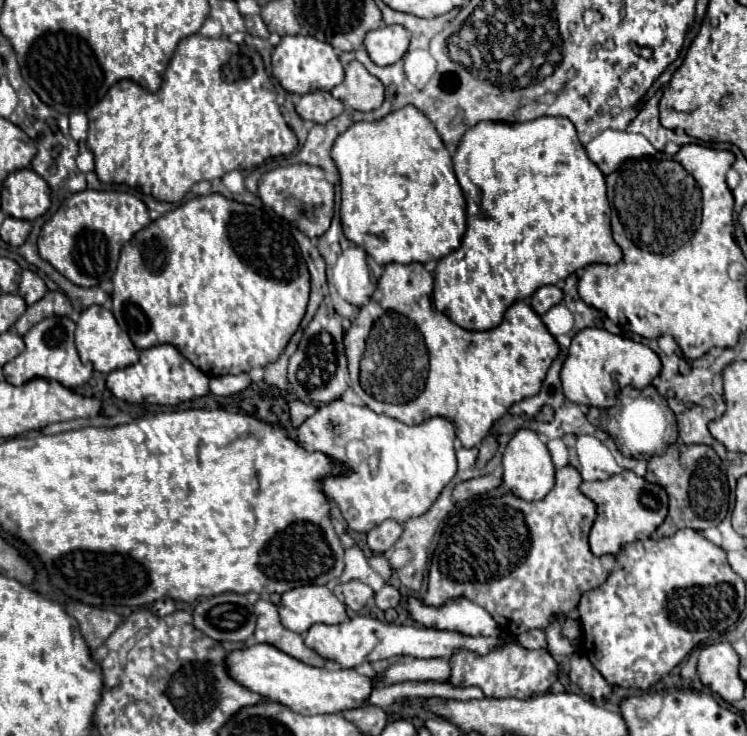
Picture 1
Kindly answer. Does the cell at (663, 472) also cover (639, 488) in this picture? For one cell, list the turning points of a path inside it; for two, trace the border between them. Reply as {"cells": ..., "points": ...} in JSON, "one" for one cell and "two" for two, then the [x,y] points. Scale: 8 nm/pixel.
{"cells":"two","points":[[644,477],[649,483],[654,483],[663,487],[663,489],[667,492],[668,495],[667,518],[663,521],[663,524],[654,532],[653,537]]}

